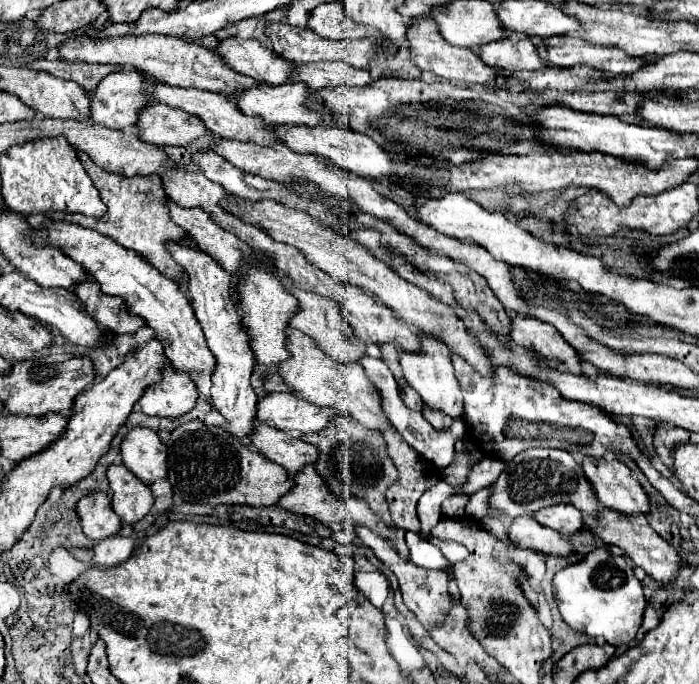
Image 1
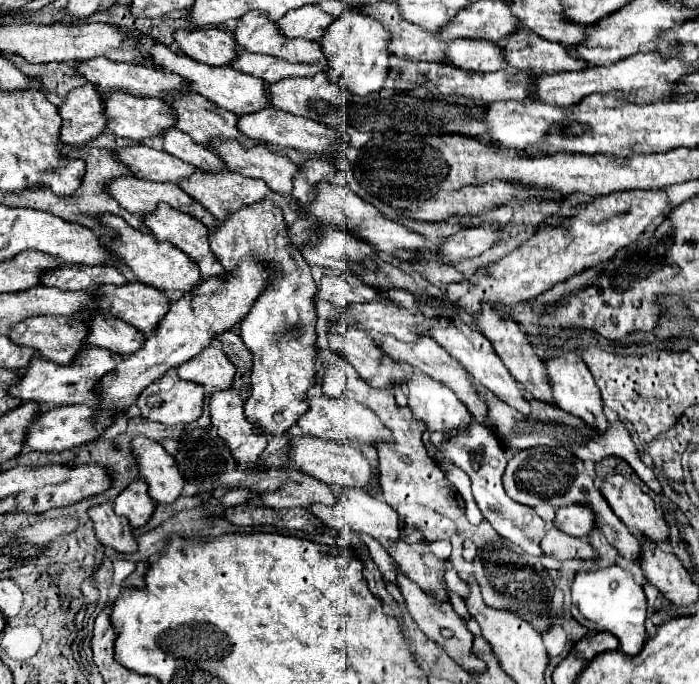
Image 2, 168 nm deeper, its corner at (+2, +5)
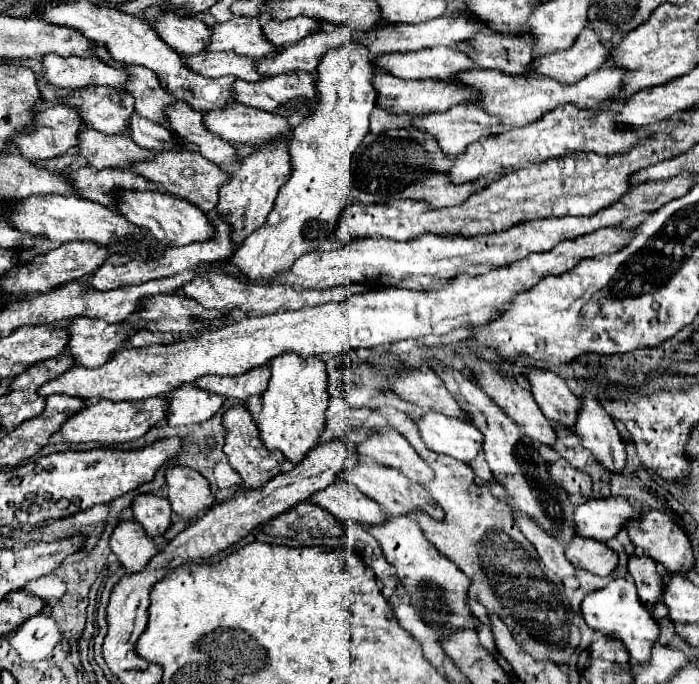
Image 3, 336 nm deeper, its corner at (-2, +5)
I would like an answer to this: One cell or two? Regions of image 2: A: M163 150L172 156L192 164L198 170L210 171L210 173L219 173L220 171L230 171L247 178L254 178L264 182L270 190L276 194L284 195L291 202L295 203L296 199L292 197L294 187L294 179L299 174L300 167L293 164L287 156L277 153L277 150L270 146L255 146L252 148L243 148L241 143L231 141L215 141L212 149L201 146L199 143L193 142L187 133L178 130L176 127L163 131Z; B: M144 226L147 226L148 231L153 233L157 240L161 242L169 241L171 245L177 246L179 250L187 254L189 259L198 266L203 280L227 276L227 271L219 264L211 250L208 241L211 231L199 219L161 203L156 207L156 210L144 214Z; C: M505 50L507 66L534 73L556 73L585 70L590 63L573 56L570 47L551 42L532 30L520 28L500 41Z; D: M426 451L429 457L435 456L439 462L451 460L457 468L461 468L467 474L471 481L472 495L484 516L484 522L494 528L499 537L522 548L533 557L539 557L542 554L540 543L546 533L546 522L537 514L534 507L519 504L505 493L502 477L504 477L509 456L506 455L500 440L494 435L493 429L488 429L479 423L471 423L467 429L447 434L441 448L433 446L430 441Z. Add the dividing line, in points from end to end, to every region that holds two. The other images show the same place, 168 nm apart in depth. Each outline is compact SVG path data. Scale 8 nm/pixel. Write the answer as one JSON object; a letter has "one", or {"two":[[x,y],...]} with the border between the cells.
{"A":{"two":[[212,148],[223,160],[228,170]]},"B":"one","C":"one","D":"one"}

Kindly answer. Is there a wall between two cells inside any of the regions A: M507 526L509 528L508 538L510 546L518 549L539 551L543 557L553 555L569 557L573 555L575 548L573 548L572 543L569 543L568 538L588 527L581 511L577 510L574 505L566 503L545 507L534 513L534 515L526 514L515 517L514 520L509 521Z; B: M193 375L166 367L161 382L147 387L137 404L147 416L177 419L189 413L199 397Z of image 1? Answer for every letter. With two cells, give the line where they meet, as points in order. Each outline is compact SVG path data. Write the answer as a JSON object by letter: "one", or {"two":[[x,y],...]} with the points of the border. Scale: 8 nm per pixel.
{"A":{"two":[[533,515],[543,526],[553,528],[567,538]]},"B":"one"}

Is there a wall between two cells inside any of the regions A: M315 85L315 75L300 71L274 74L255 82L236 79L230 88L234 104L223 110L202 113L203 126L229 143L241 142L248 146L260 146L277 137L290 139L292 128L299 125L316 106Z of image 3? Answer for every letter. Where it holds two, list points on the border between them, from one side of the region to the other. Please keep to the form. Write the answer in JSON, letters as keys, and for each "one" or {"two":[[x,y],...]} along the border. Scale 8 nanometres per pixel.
{"A":{"two":[[234,103],[238,102],[276,113],[287,122],[291,129]]}}

